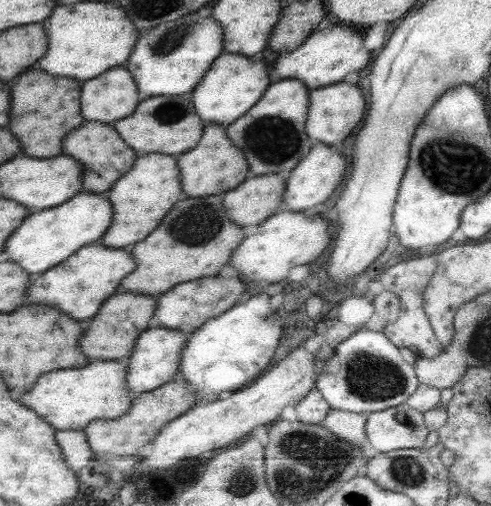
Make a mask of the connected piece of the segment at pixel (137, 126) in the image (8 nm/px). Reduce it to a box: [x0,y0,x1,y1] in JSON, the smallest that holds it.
[114,94,205,156]

